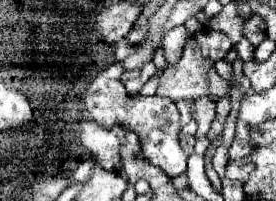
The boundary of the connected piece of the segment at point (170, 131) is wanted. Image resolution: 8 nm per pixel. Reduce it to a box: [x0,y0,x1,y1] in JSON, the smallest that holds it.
[86,62,186,177]

